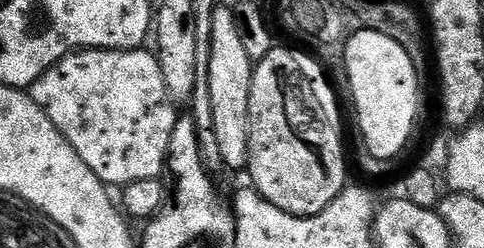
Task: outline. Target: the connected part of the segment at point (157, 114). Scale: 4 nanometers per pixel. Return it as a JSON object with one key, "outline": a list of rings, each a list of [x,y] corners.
{"outline":[[[86,49],[74,51],[63,56],[54,67],[47,69],[47,73],[43,73],[36,79],[31,88],[31,98],[35,101],[35,105],[39,105],[39,109],[43,109],[43,113],[47,113],[47,117],[53,122],[55,129],[59,129],[59,133],[63,133],[63,137],[71,145],[71,149],[75,149],[75,153],[79,153],[79,157],[83,157],[87,169],[91,169],[91,173],[95,173],[95,177],[99,177],[102,183],[113,189],[116,189],[116,187],[117,189],[124,189],[133,182],[156,179],[164,172],[165,160],[169,154],[171,133],[179,118],[179,112],[173,108],[175,106],[174,100],[164,83],[158,56],[152,50],[151,52],[145,50],[103,51],[100,49]]]}

